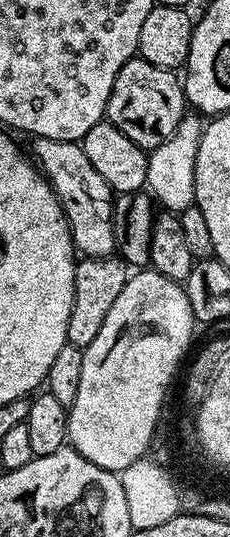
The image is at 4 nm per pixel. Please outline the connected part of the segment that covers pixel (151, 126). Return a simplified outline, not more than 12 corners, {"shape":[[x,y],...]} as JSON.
{"shape":[[131,57],[106,104],[147,151],[188,112],[173,72]]}

